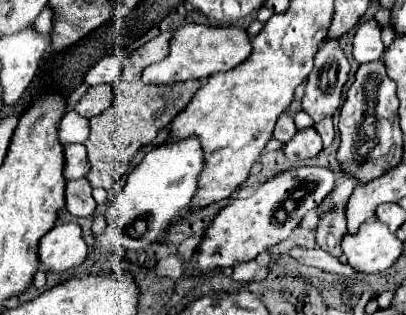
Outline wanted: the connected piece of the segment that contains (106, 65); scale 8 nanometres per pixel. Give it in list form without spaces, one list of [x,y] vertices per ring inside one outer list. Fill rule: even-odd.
[[[107,55],[89,69],[89,73],[85,75],[85,83],[87,85],[115,83],[119,75],[121,75],[121,61],[117,61],[115,55]]]

